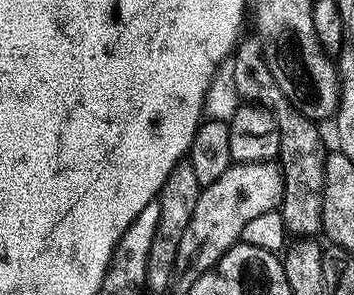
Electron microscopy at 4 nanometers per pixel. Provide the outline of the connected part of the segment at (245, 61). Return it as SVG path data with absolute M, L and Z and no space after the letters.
M258 37L244 38L233 52L229 71L236 82L240 100L247 105L258 105L271 112L279 130L279 157L277 166L283 172L283 202L278 210L288 232L295 237L315 237L323 230L323 190L325 189L325 161L329 147L323 144L323 135L316 124L302 115L295 104L281 93L267 64L263 41Z

